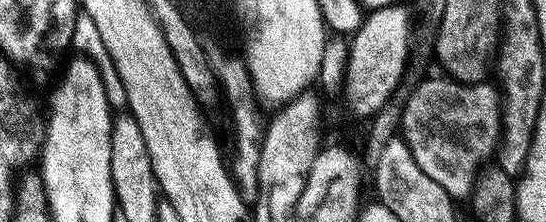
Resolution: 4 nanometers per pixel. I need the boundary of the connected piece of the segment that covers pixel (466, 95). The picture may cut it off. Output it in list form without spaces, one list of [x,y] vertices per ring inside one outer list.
[[[425,77],[410,96],[404,108],[401,137],[425,176],[433,176],[452,200],[466,199],[480,168],[501,141],[501,95],[487,80],[457,82],[438,77]]]

